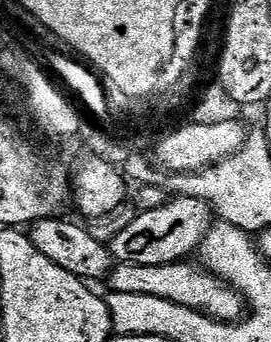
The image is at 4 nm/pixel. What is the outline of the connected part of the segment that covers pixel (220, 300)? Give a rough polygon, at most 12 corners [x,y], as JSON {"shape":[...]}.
{"shape":[[191,261],[113,265],[114,294],[158,296],[219,322],[246,303]]}

